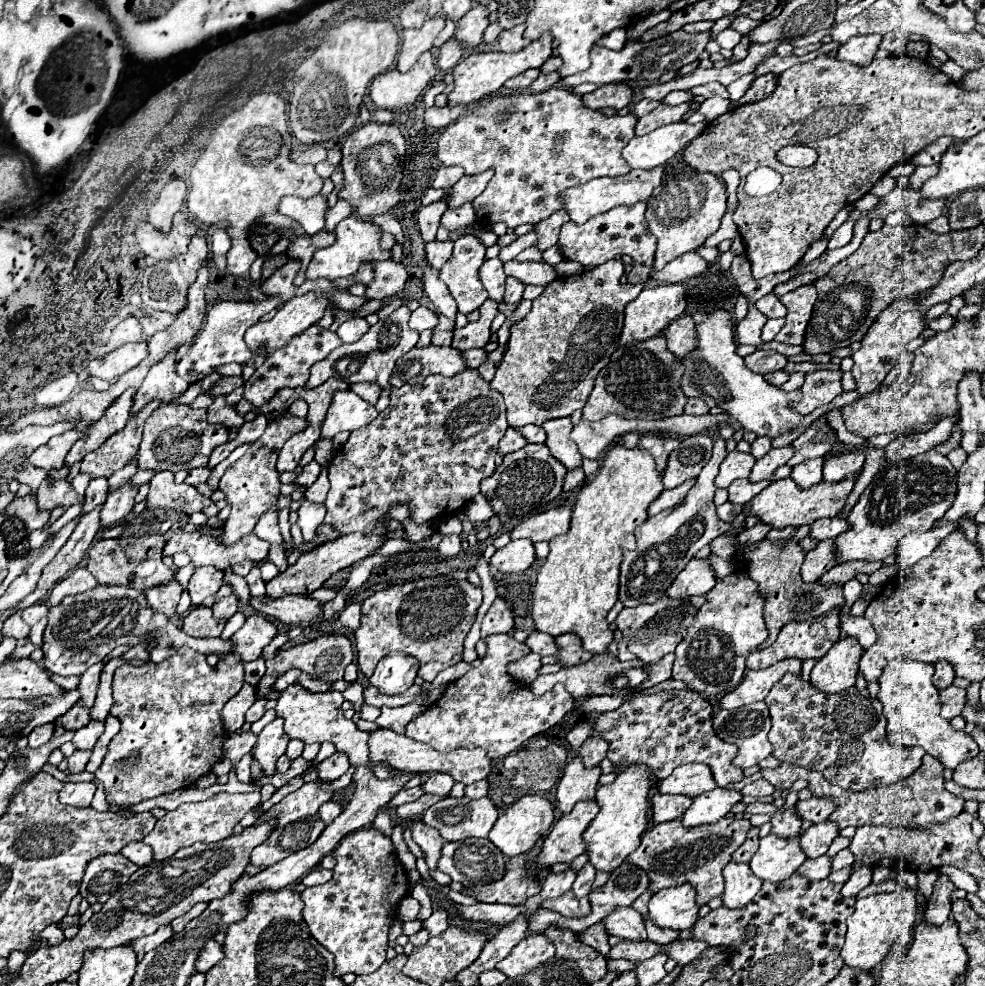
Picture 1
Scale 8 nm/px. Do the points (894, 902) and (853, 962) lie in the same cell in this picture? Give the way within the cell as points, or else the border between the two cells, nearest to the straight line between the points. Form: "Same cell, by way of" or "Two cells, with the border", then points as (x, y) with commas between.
Same cell, by way of (891, 908), (868, 952)

